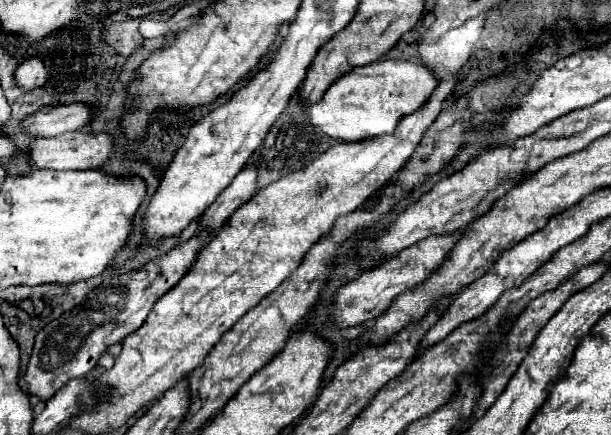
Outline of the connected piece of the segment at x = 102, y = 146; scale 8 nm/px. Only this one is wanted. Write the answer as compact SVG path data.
M68 132L54 138L36 138L28 144L26 156L34 168L48 168L48 170L90 170L100 168L106 158L110 156L112 142L110 134L88 134L88 132Z

